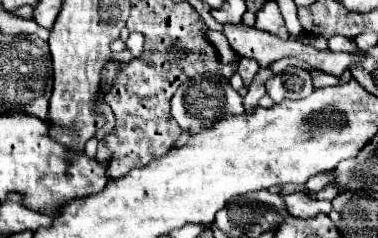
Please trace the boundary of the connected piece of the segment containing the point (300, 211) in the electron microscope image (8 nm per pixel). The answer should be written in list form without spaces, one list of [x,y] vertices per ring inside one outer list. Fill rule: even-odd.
[[[293,192],[283,196],[287,212],[295,218],[313,218],[315,214],[331,212],[331,202],[327,200],[311,200],[305,192]]]

